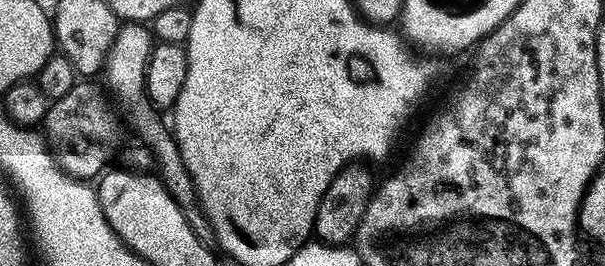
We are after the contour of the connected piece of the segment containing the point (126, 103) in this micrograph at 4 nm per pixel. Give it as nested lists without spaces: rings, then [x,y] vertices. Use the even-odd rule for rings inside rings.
[[[124,23],[116,34],[113,46],[107,55],[105,65],[107,86],[105,85],[105,88],[113,97],[114,103],[116,105],[119,103],[123,107],[128,122],[139,135],[136,137],[151,148],[158,164],[157,175],[169,190],[171,197],[181,206],[189,226],[193,226],[193,234],[197,234],[197,238],[211,242],[216,239],[214,228],[199,203],[197,186],[194,185],[194,177],[189,174],[189,170],[181,158],[179,143],[175,141],[172,129],[168,125],[167,128],[163,125],[163,120],[159,117],[162,115],[157,111],[155,105],[147,99],[147,63],[151,57],[152,47],[152,33],[144,25]]]

